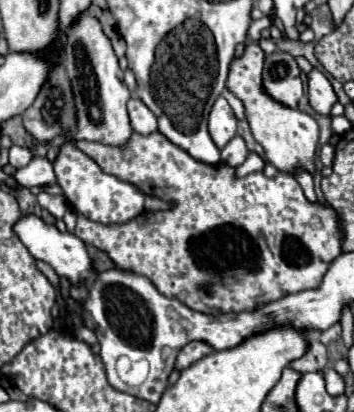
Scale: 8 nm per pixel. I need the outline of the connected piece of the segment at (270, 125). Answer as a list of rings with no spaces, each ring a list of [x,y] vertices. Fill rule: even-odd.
[[[247,44],[245,52],[241,56],[235,56],[231,66],[229,66],[229,76],[227,76],[227,90],[231,90],[245,106],[245,116],[251,126],[251,132],[255,140],[265,148],[267,160],[279,170],[279,172],[293,172],[297,166],[307,168],[311,174],[315,170],[315,148],[319,140],[319,128],[317,122],[297,110],[289,108],[277,100],[273,100],[265,88],[263,88],[263,50],[259,44]]]

